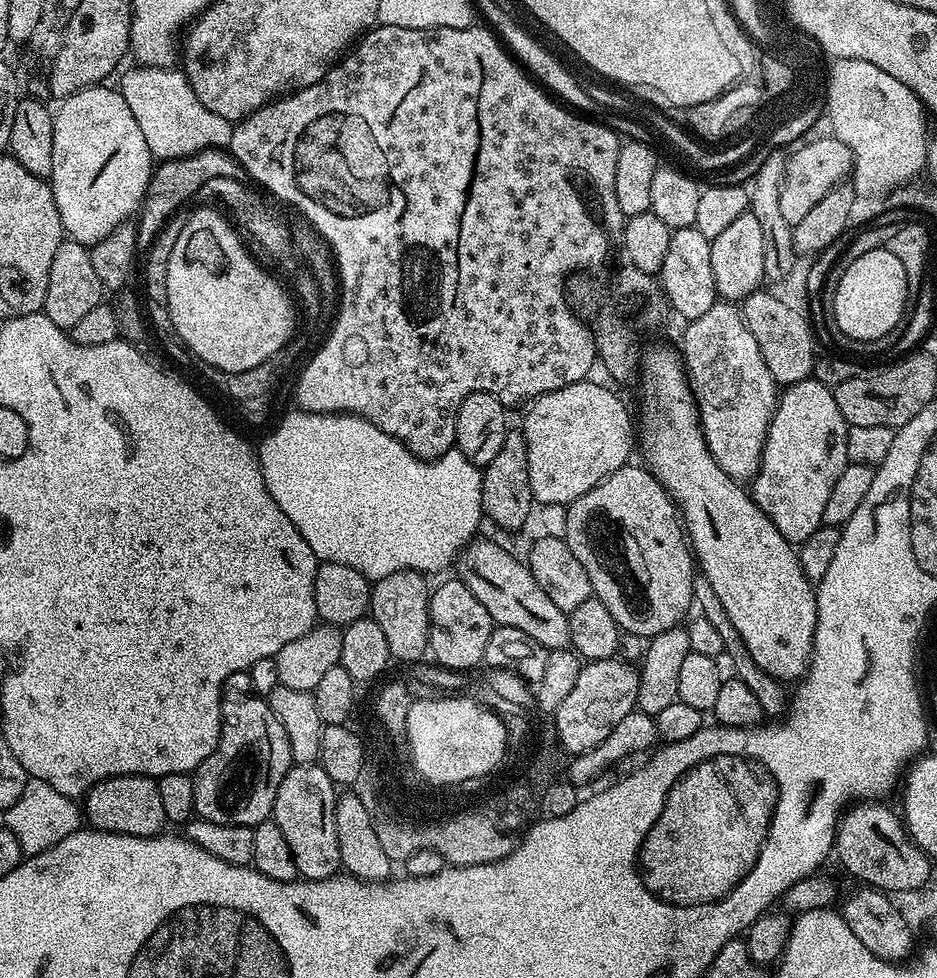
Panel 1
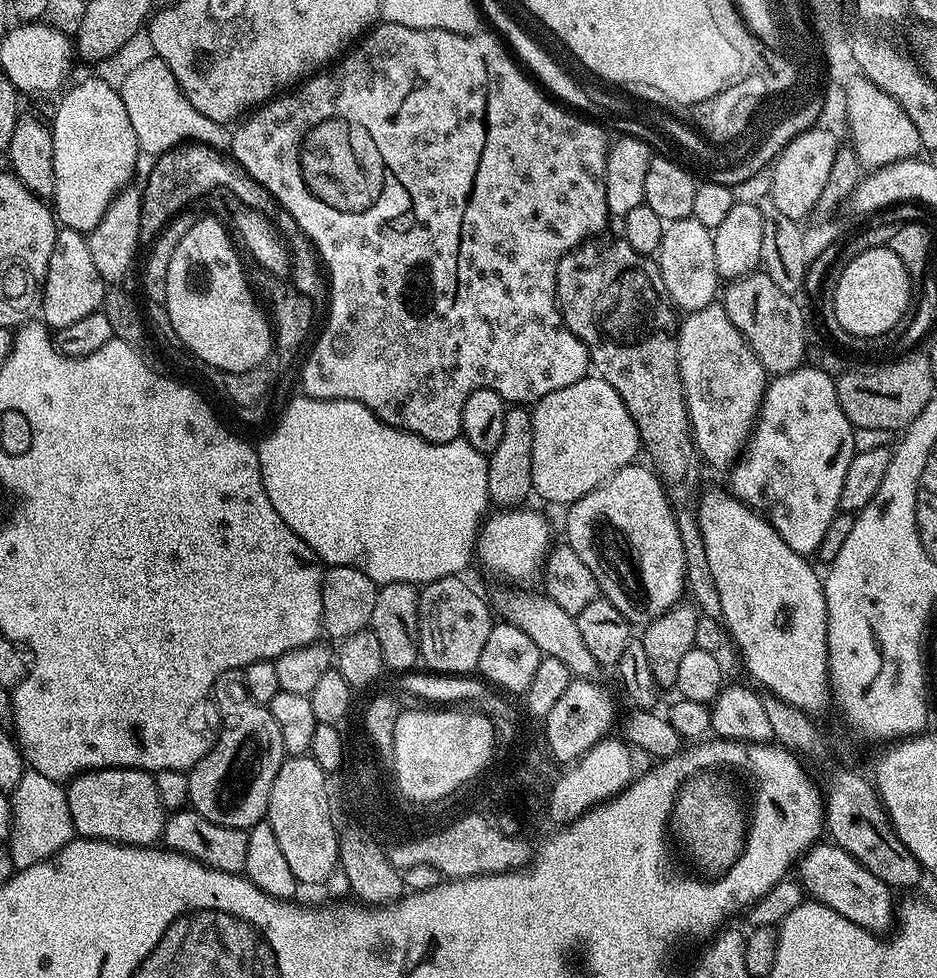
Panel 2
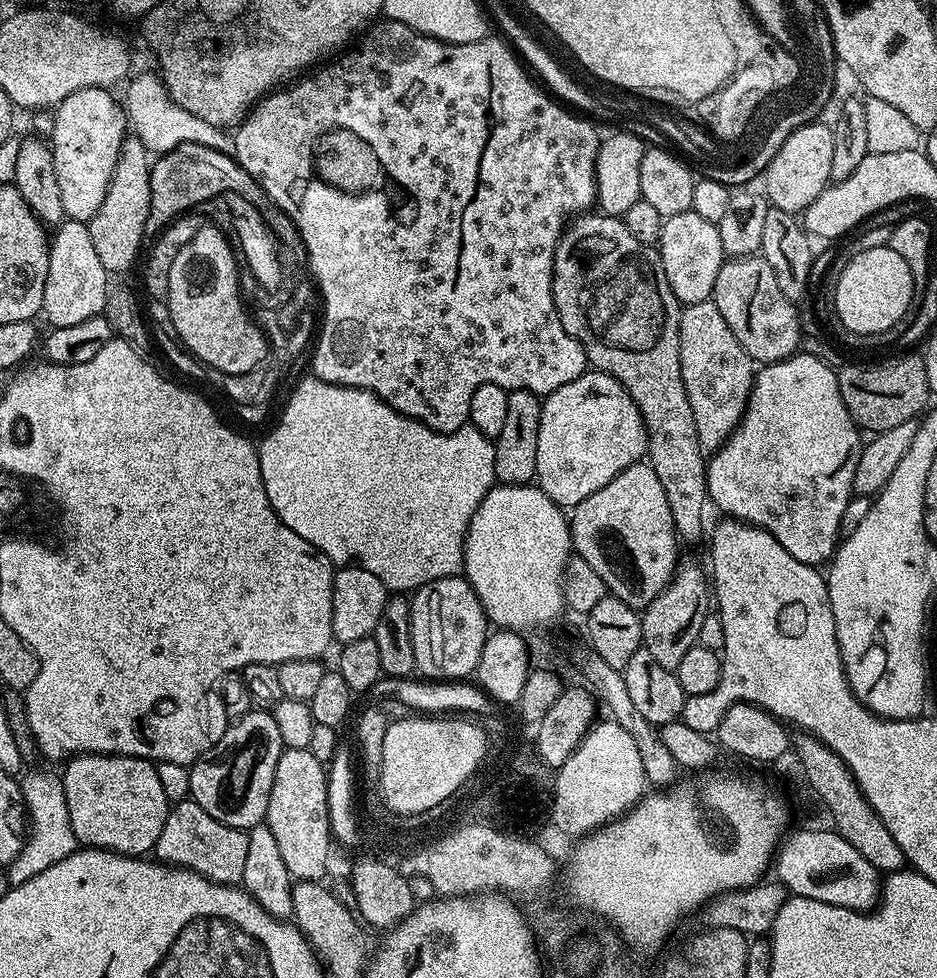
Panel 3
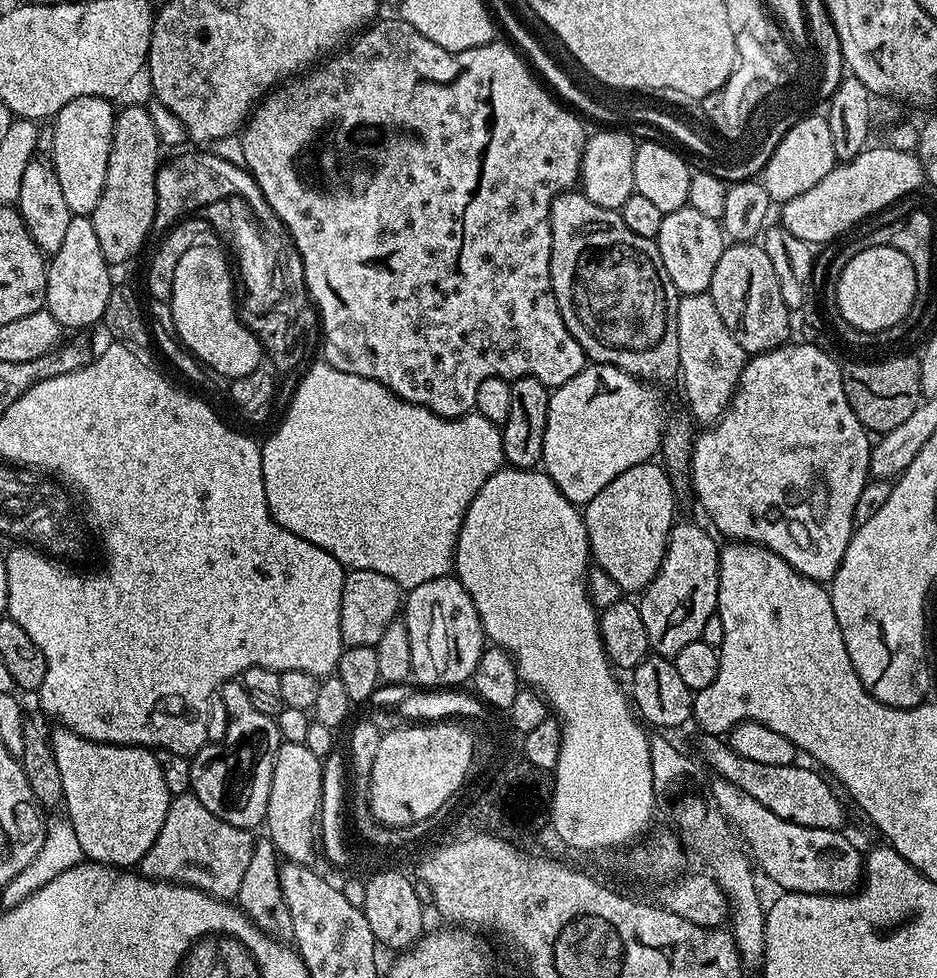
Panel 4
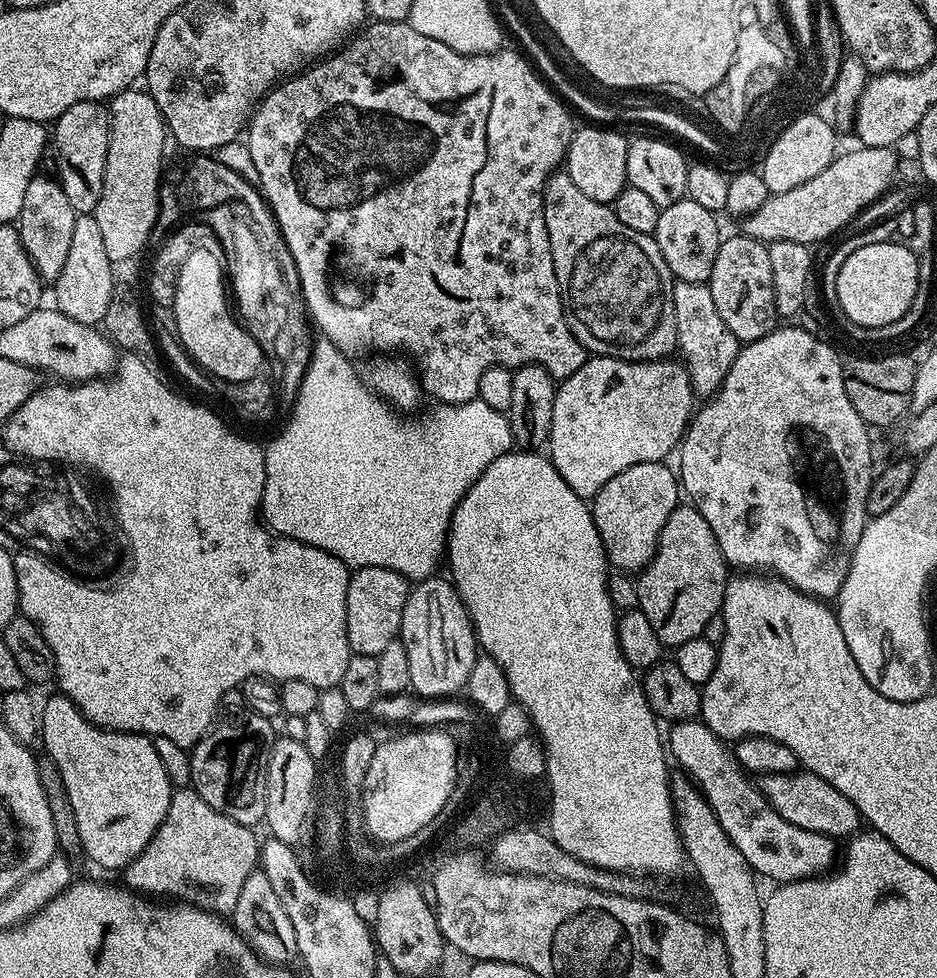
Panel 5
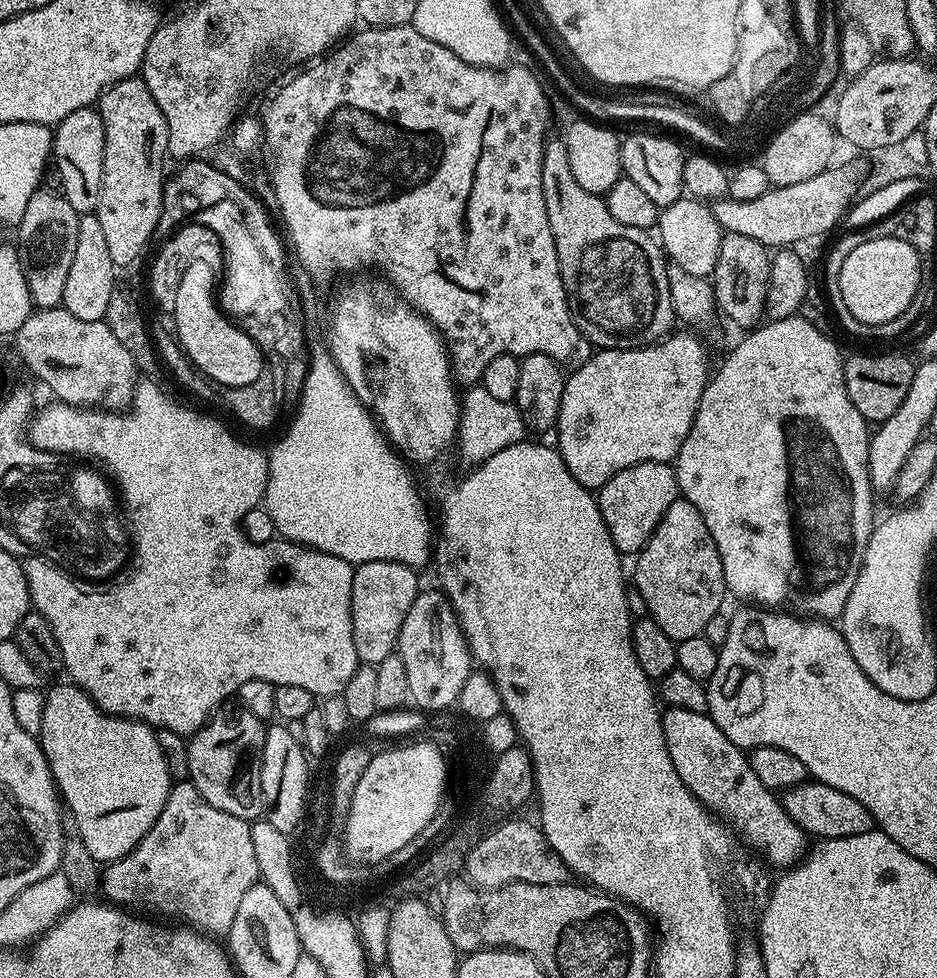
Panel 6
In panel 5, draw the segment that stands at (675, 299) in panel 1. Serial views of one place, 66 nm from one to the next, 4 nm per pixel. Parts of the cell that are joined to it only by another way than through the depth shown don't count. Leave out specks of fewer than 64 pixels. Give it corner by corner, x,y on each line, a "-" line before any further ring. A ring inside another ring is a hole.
687,198
661,208
654,235
658,250
662,250
662,258
666,258
666,266
676,280
703,284
710,278
722,239
716,220
717,213
705,210
703,206
698,206
698,202

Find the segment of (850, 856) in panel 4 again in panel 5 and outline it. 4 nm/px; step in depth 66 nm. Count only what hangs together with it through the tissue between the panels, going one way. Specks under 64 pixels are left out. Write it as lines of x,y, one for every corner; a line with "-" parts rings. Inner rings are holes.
699,718
677,720
669,728
672,729
669,732
667,729
666,732
666,748
671,759
675,763
677,760
684,767
681,769
703,792
704,797
710,802
722,830
726,830
726,838
730,838
730,842
734,842
734,846
738,846
738,850
742,850
742,858
746,858
753,873
759,874
761,877
763,877
762,875
769,876
770,879
776,880
772,882
789,884
795,880
808,880
814,875
827,873
837,863
837,841
826,834
814,834
814,830
802,830
802,826
794,826
790,822
786,822
782,818
782,814
778,814
778,810
774,810
774,806
770,806
767,798
760,793
753,777
741,768
736,760
735,751
721,740
718,734
714,734
714,730
710,730
710,726
706,726
703,720

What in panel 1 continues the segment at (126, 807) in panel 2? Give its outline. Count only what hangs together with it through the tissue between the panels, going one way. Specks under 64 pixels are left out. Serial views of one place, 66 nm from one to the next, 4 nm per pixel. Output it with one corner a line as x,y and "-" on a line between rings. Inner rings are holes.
115,776
95,784
82,800
82,816
97,832
154,836
165,827
156,780
150,776

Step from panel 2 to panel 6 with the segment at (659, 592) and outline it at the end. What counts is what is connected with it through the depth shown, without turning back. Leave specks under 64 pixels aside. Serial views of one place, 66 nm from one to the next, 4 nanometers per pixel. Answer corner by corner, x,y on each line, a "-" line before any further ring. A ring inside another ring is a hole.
642,462
638,466
630,466
614,474
610,482
598,489
600,513
610,530
614,546
622,554
636,554
646,546
650,534
654,534
656,523
676,499
676,469
671,463

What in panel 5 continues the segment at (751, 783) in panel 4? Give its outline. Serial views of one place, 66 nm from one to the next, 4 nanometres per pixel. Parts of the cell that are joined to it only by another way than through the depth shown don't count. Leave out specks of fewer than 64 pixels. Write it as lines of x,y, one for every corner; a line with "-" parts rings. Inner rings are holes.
797,770
773,776
761,775
758,787
770,806
774,806
786,822
802,826
802,830
814,830
814,834
826,834
833,838
851,838
861,831
862,817
858,806
854,806
842,790
834,790
830,782
818,778
818,774

